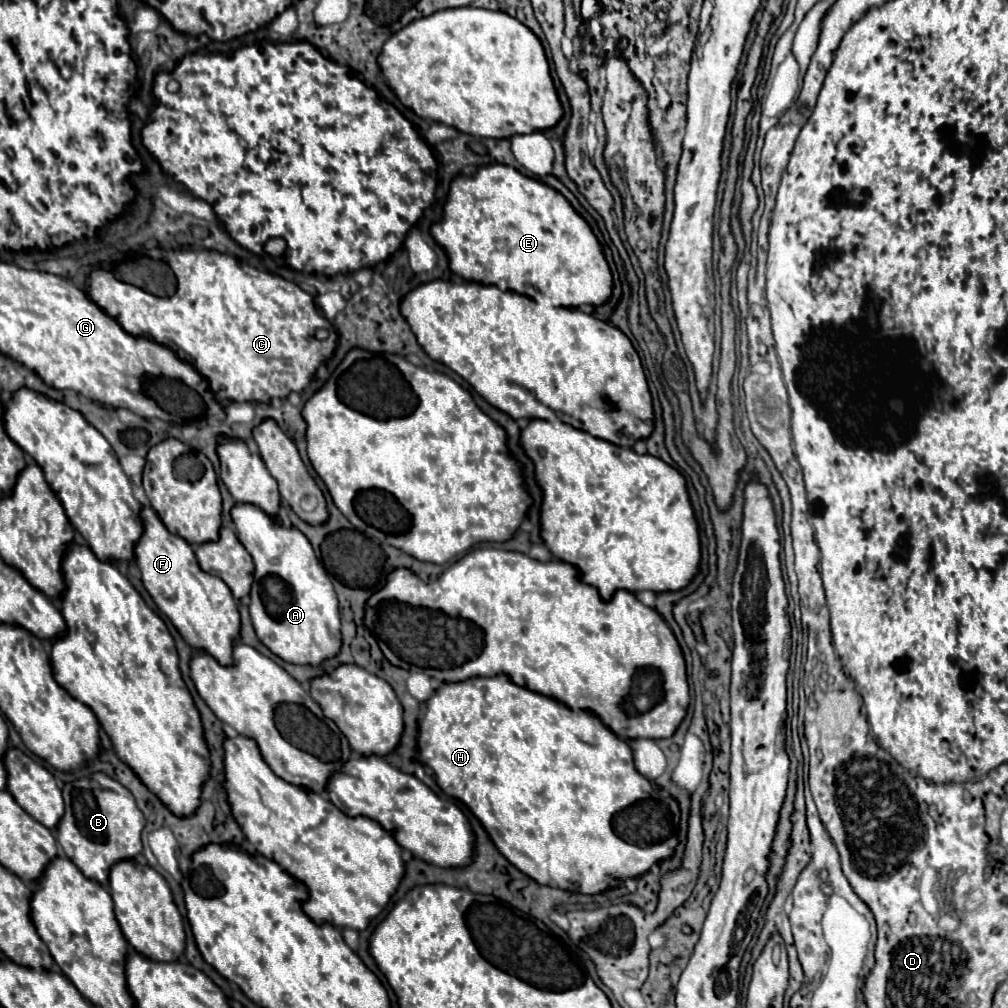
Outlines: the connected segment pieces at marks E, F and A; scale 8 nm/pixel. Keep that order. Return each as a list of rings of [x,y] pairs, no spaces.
[[[489,164],[489,166],[481,166],[477,168],[473,174],[459,174],[453,178],[451,182],[451,188],[449,188],[449,194],[447,194],[447,202],[443,206],[443,218],[441,222],[435,222],[431,226],[431,236],[435,238],[435,242],[447,252],[447,258],[449,258],[449,268],[465,278],[465,280],[471,280],[471,282],[479,282],[479,284],[493,284],[497,286],[499,290],[513,290],[517,294],[523,294],[523,296],[529,296],[531,300],[535,302],[541,302],[545,298],[551,298],[553,300],[553,306],[563,306],[563,308],[577,308],[581,304],[591,304],[591,306],[599,306],[603,304],[605,300],[609,300],[611,296],[611,270],[605,262],[605,256],[603,256],[603,250],[595,238],[595,234],[591,232],[589,224],[571,208],[571,204],[557,192],[553,190],[551,186],[539,182],[539,180],[533,180],[533,178],[527,178],[523,176],[521,172],[517,172],[515,168],[511,166],[505,166],[505,164]]]
[[[151,506],[141,508],[141,520],[143,534],[133,552],[145,590],[191,648],[205,648],[205,652],[209,652],[217,662],[231,664],[233,640],[239,634],[239,610],[229,586],[221,578],[199,568],[191,544],[181,536],[171,534]]]
[[[235,504],[231,518],[239,542],[251,554],[255,564],[249,614],[257,638],[279,658],[291,664],[321,664],[341,648],[339,602],[325,572],[317,560],[307,536],[295,526],[287,528],[277,516],[269,516],[255,504]]]

